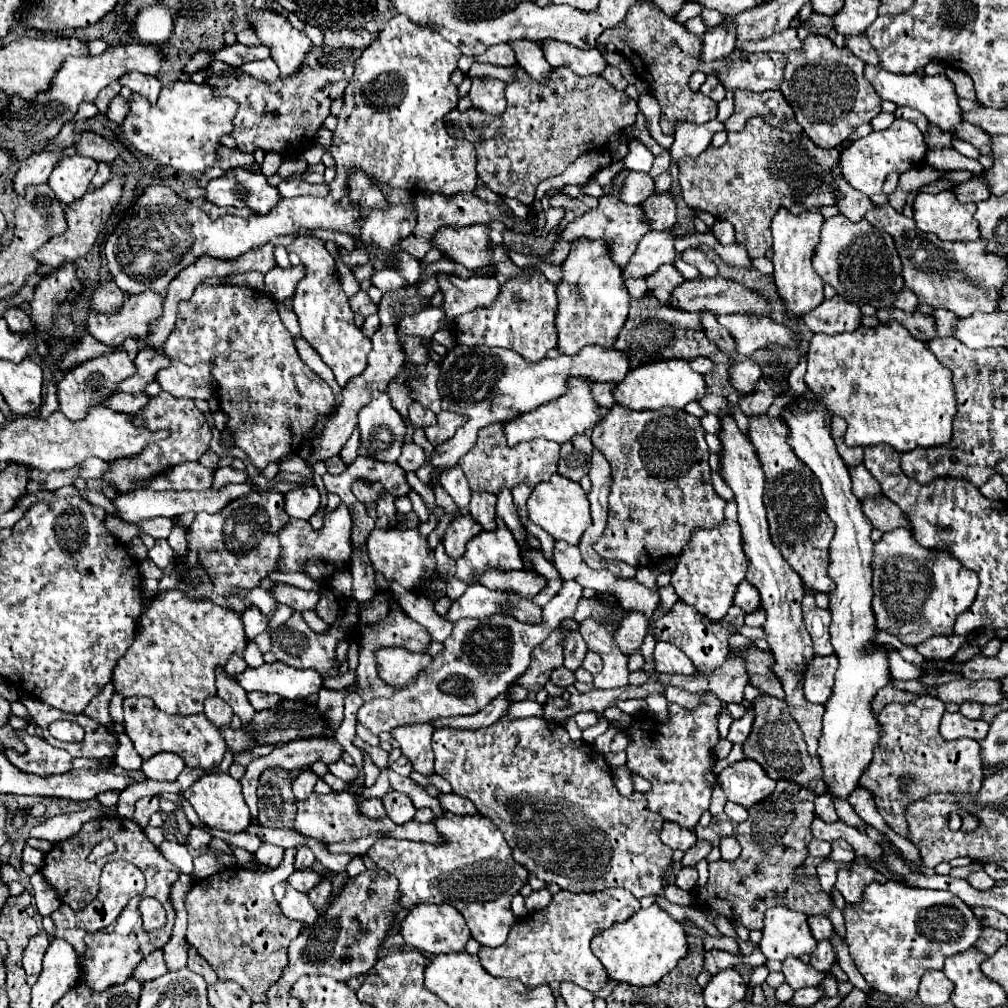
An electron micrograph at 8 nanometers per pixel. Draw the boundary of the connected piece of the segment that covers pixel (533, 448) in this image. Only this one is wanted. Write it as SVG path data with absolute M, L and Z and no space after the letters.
M498 422L498 424L482 428L478 432L476 446L460 460L460 468L464 470L472 490L498 494L502 488L514 488L518 484L526 484L534 488L540 482L548 480L558 468L558 456L560 456L558 444L550 440L532 440L532 442L522 442L510 448L502 432L504 424L506 422Z

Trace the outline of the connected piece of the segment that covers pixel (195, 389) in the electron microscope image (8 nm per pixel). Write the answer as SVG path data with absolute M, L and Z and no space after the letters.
M174 360L168 368L156 374L162 390L172 396L188 396L194 400L210 400L218 398L218 384L214 384L214 376L210 376L210 364L186 366Z

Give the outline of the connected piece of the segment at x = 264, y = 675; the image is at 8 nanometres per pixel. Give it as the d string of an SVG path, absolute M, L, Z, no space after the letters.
M282 662L262 664L260 668L246 668L236 676L238 684L246 692L270 692L288 700L306 698L310 694L320 692L322 676L314 670L298 670L290 668Z

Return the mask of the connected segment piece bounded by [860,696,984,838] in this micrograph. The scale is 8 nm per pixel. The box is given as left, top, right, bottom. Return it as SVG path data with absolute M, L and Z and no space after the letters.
M920 696L908 704L886 704L878 714L882 724L882 738L874 750L874 758L860 778L860 786L874 794L878 812L886 824L900 836L908 838L906 808L918 798L930 794L952 792L964 796L976 796L982 788L982 766L976 740L942 740L938 732L940 718L944 714L942 700L934 696Z

